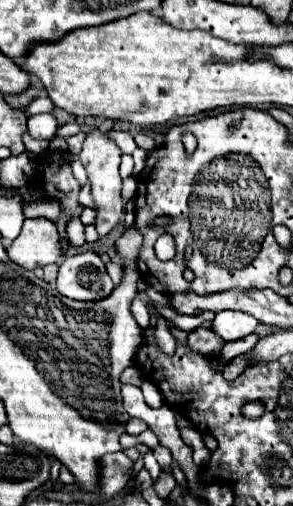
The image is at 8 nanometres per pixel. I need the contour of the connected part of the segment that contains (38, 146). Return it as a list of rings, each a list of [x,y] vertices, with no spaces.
[[[28,132],[24,134],[24,146],[26,146],[26,150],[28,152],[32,152],[32,154],[42,154],[42,152],[46,152],[49,149],[49,142],[46,140],[34,140]]]

